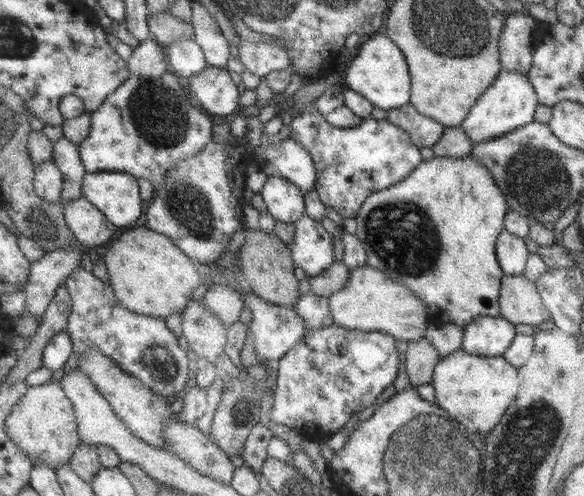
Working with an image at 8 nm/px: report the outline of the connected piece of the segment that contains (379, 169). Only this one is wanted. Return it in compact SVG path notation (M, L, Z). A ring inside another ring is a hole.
M315 109L294 115L290 137L299 141L313 154L317 170L316 191L319 200L334 209L340 217L354 218L366 196L402 181L422 161L419 147L397 125L384 118L361 118L352 127L330 125Z

